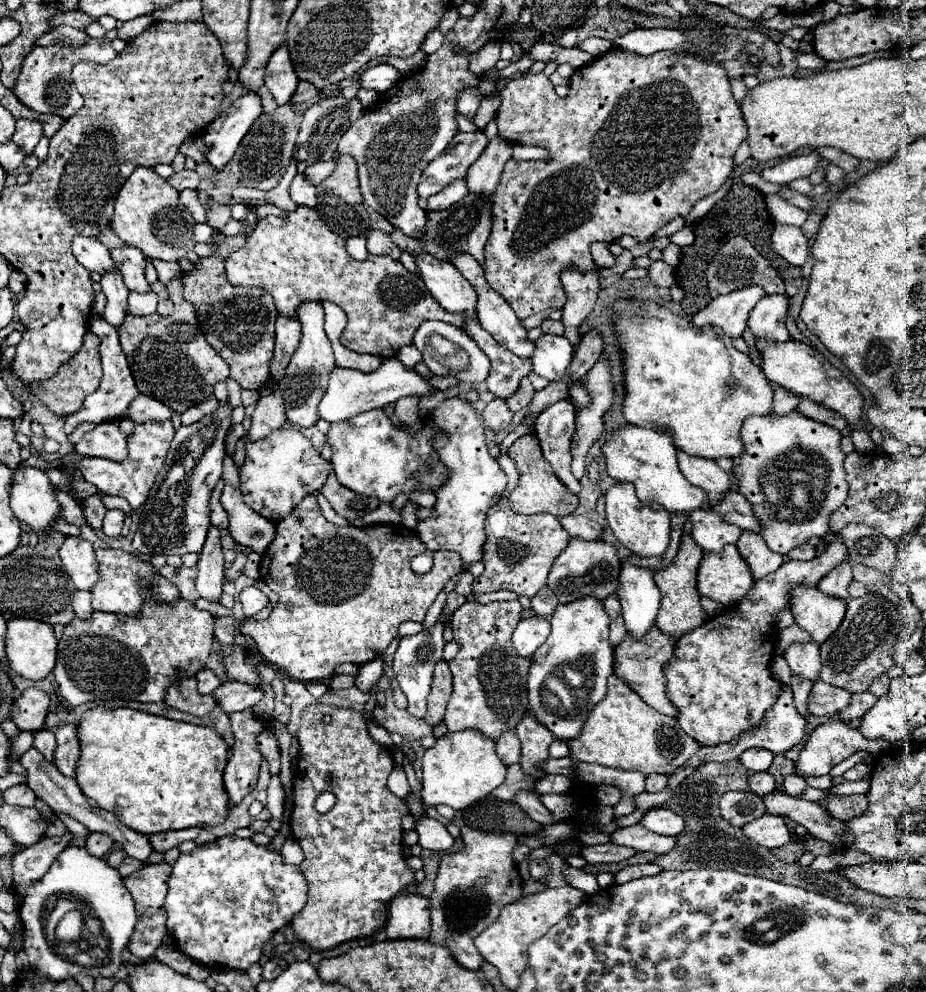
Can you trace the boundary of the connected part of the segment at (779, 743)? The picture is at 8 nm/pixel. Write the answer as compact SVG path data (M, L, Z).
M783 686L781 692L779 692L779 696L777 696L777 700L775 700L775 704L765 712L765 716L763 716L763 720L761 720L761 724L759 724L757 728L751 728L749 732L741 732L741 736L737 736L737 738L733 738L731 742L725 742L725 744L701 746L699 752L685 762L685 766L677 768L677 772L673 772L673 774L669 776L669 782L667 782L667 786L665 786L661 792L657 792L657 794L643 792L643 794L635 796L635 806L637 806L637 808L649 808L649 806L659 806L659 804L667 802L669 796L671 796L671 792L681 784L681 780L687 778L689 774L693 774L695 768L697 768L699 764L707 762L707 760L715 760L715 762L735 760L735 758L741 756L741 752L745 752L745 750L749 750L749 748L765 748L765 750L769 750L769 752L773 752L773 754L783 754L783 752L787 752L789 748L793 748L795 744L799 744L799 742L803 740L805 724L807 724L805 718L801 718L801 714L799 714L797 708L795 708L791 686Z

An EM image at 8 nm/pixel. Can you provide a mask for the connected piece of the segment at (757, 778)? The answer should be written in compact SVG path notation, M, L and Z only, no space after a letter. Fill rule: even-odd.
M757 772L757 774L749 774L747 778L749 790L757 796L765 796L769 792L775 792L775 780L769 772Z

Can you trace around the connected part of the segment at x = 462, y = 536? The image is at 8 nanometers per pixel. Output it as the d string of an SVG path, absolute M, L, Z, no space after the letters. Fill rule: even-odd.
M459 396L445 398L431 414L431 422L439 430L433 438L433 450L445 464L449 478L435 490L437 500L433 504L433 514L427 520L419 520L415 530L429 552L453 550L461 556L461 566L469 570L471 564L481 562L485 556L485 512L501 500L507 476L499 462L487 452L483 422L473 406Z

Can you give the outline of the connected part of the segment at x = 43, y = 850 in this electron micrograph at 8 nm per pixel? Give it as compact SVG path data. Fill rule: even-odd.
M67 830L63 836L55 838L41 838L37 844L21 850L13 856L13 888L19 896L25 894L27 884L41 878L57 854L71 842L73 834Z

